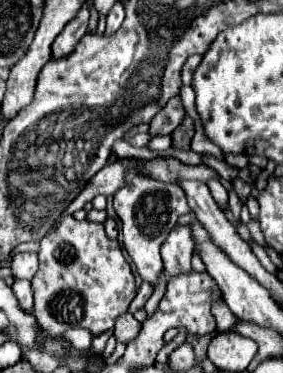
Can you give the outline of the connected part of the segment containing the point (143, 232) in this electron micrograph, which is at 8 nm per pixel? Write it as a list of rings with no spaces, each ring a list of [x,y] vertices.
[[[126,169],[126,185],[116,191],[114,195],[114,209],[122,223],[122,241],[128,249],[132,261],[136,263],[136,269],[140,277],[150,283],[152,287],[158,285],[158,277],[164,271],[164,263],[160,257],[160,247],[166,239],[166,235],[176,227],[176,221],[180,215],[188,213],[186,193],[172,183],[162,183],[158,179],[152,179],[150,175],[134,169]]]

